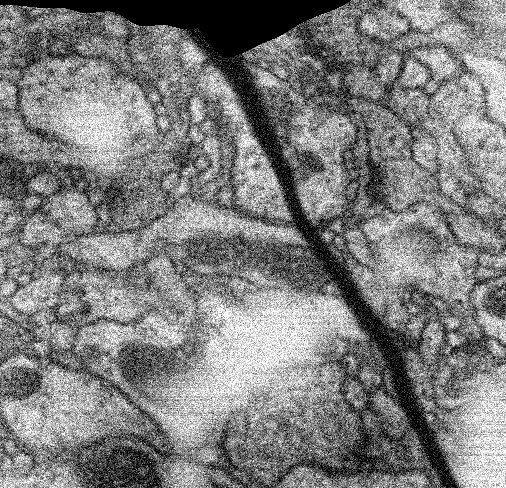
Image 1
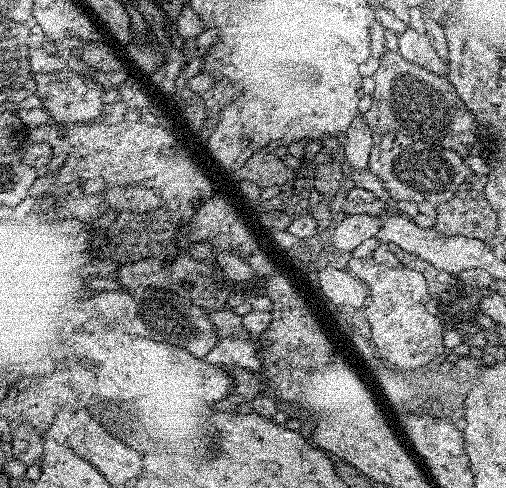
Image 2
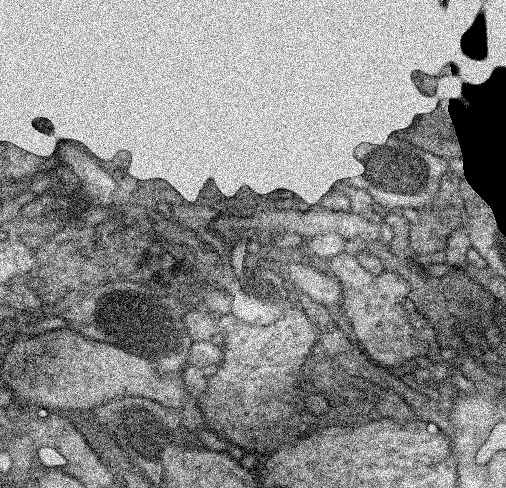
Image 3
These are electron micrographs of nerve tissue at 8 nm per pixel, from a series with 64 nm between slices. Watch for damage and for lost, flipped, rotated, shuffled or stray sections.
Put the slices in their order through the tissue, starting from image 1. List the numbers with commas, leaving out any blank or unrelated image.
1, 3, 2

